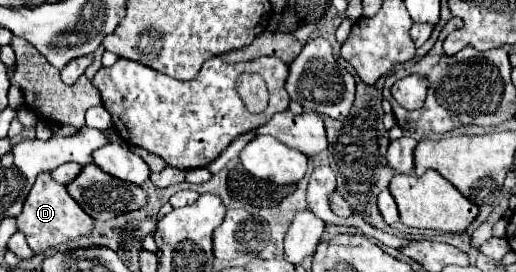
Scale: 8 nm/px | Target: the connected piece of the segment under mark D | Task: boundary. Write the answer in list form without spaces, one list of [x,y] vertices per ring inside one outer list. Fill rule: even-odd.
[[[35,182],[25,200],[23,212],[17,218],[17,230],[25,234],[27,244],[35,254],[45,254],[59,244],[89,236],[93,232],[93,218],[67,194],[65,186],[55,182]]]

